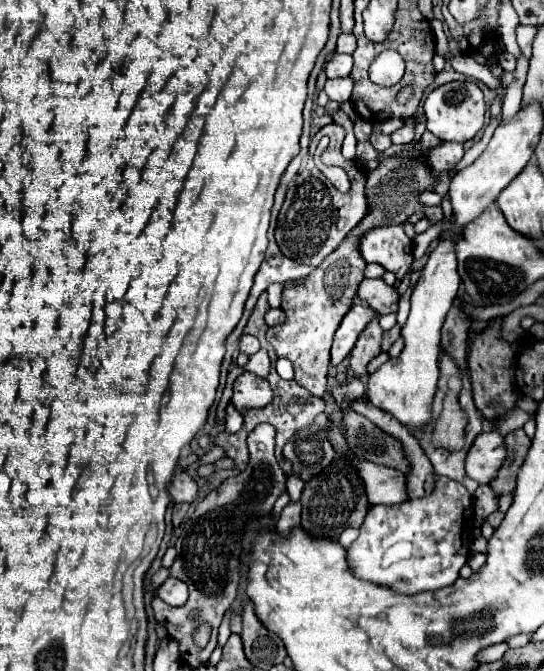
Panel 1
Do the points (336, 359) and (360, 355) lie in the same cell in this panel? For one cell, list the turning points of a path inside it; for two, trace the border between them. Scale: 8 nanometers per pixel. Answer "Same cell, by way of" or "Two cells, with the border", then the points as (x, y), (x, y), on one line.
Two cells, with the border (348, 358), (361, 332), (365, 330), (367, 324), (376, 315)

